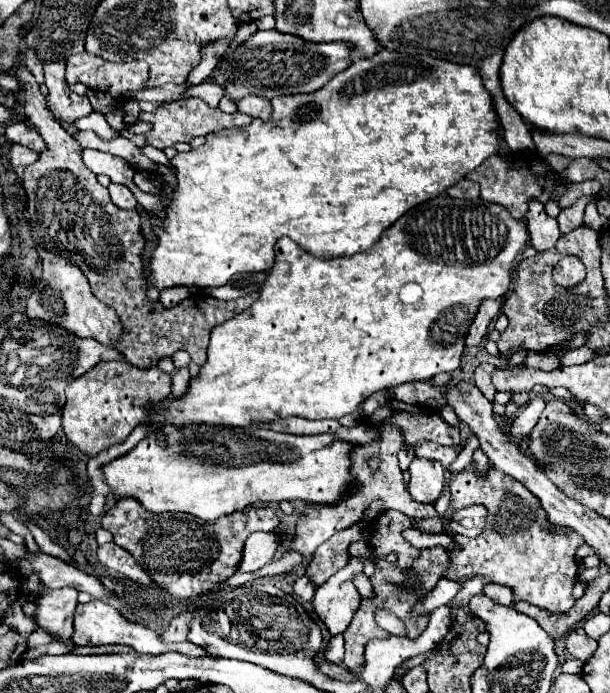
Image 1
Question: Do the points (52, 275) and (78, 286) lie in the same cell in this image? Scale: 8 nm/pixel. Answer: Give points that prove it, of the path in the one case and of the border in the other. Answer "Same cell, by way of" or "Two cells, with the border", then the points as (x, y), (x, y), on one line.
Same cell, by way of (67, 280)

